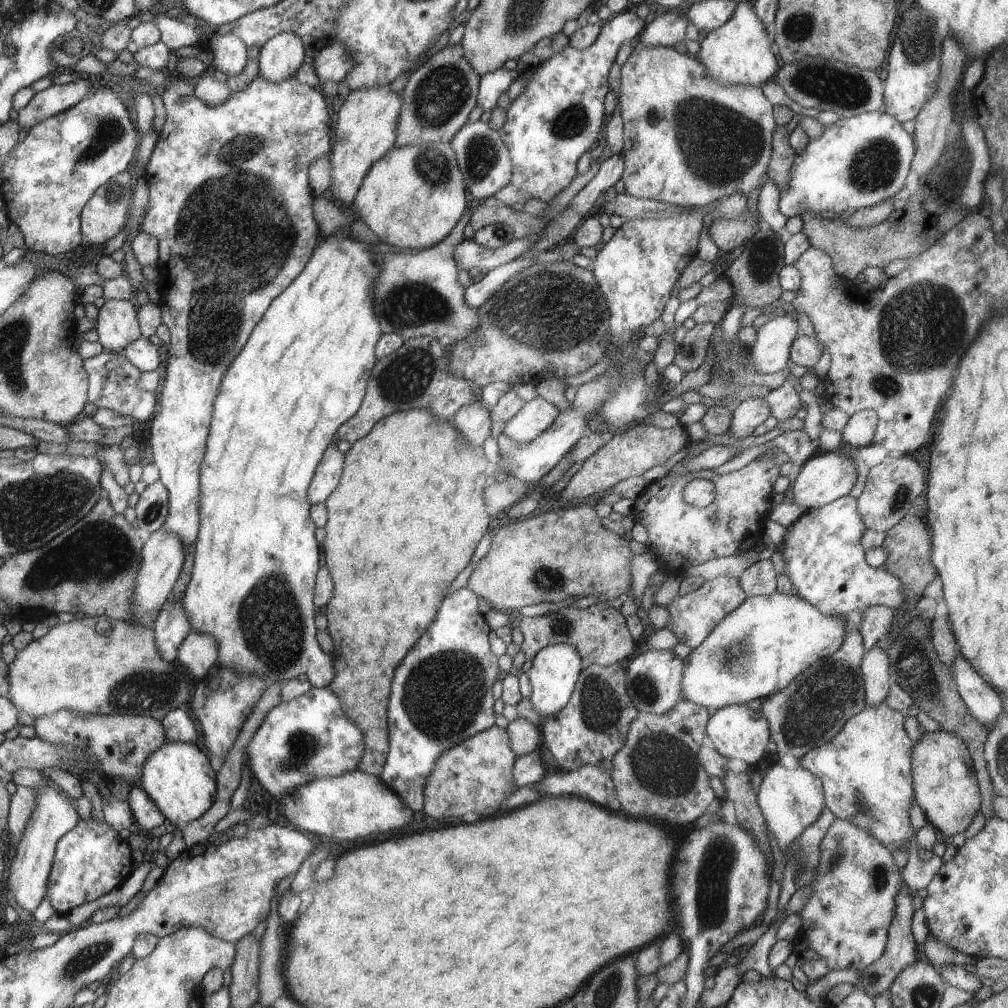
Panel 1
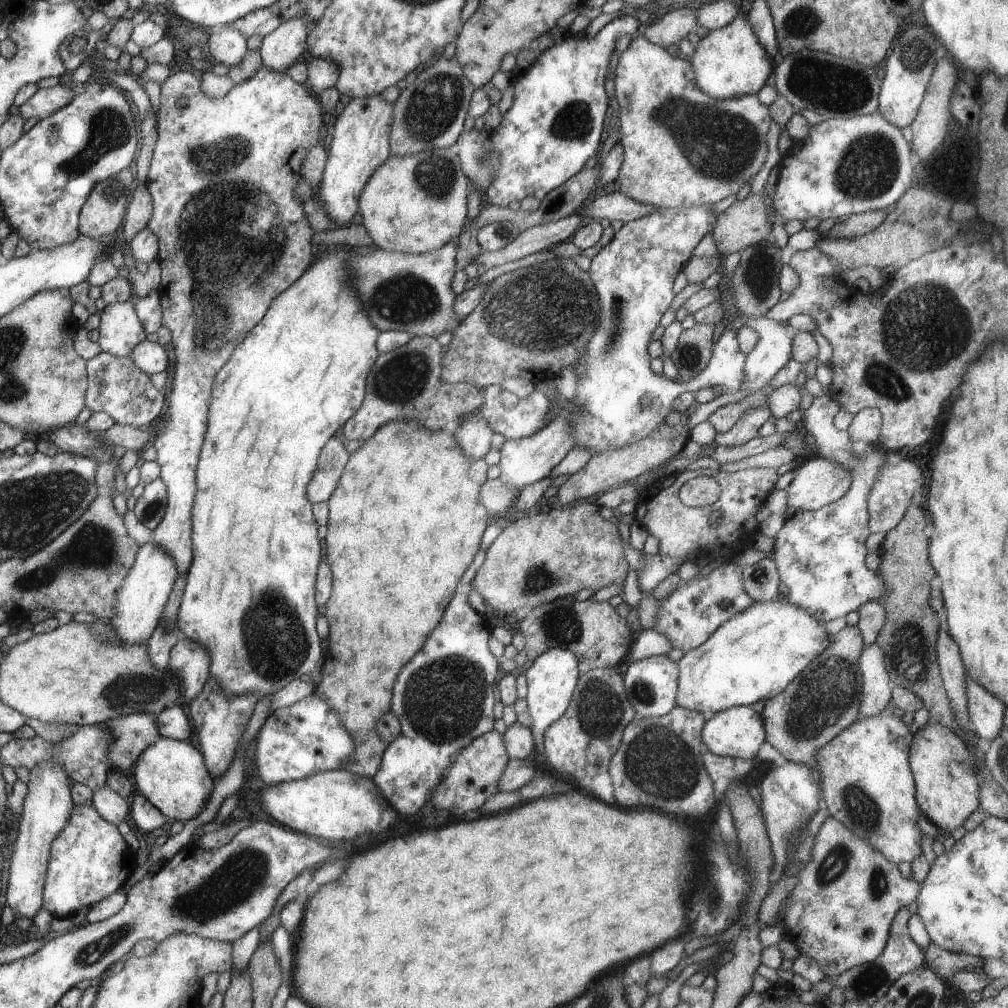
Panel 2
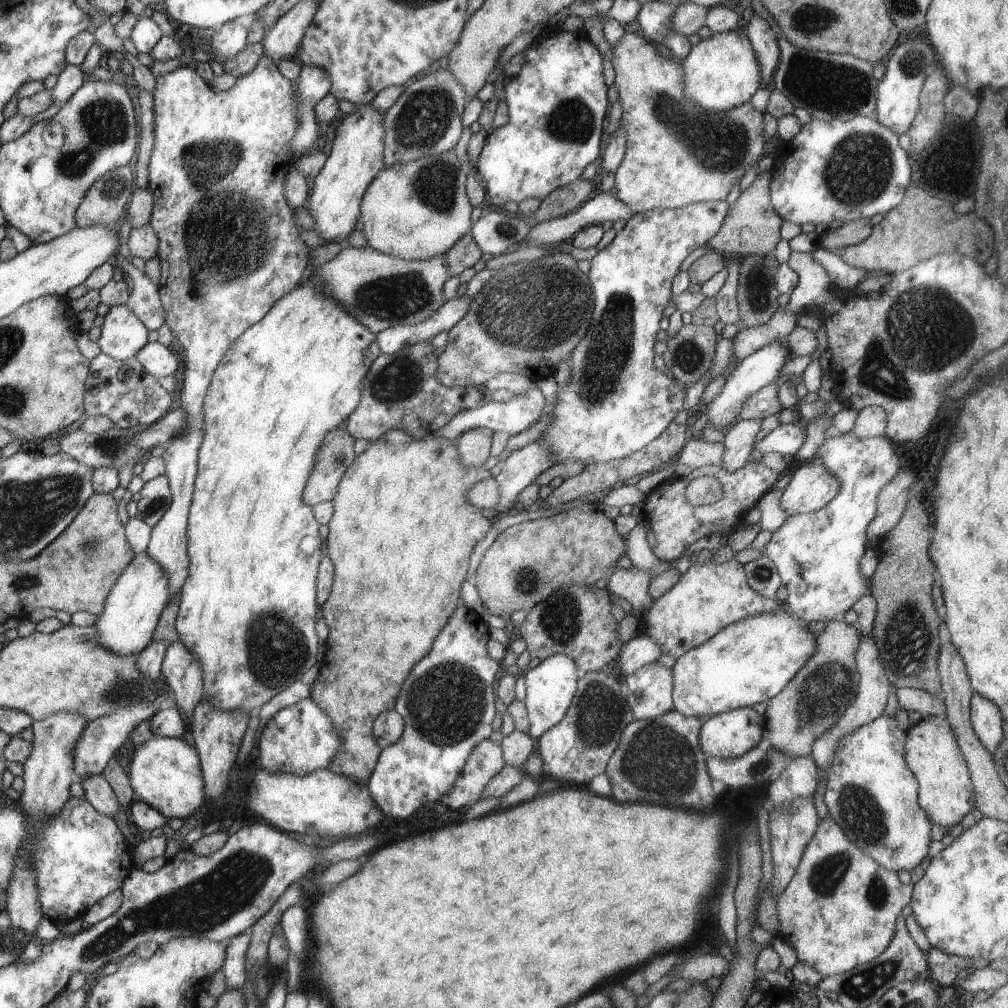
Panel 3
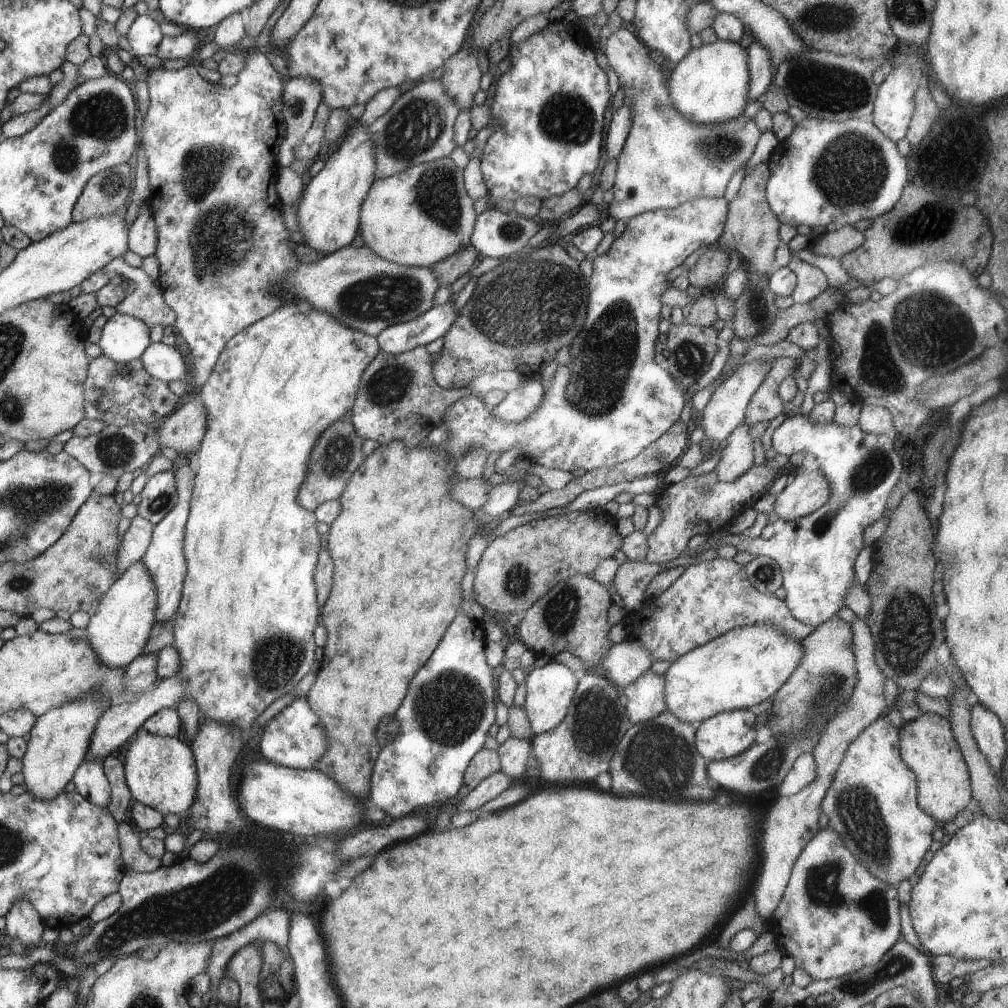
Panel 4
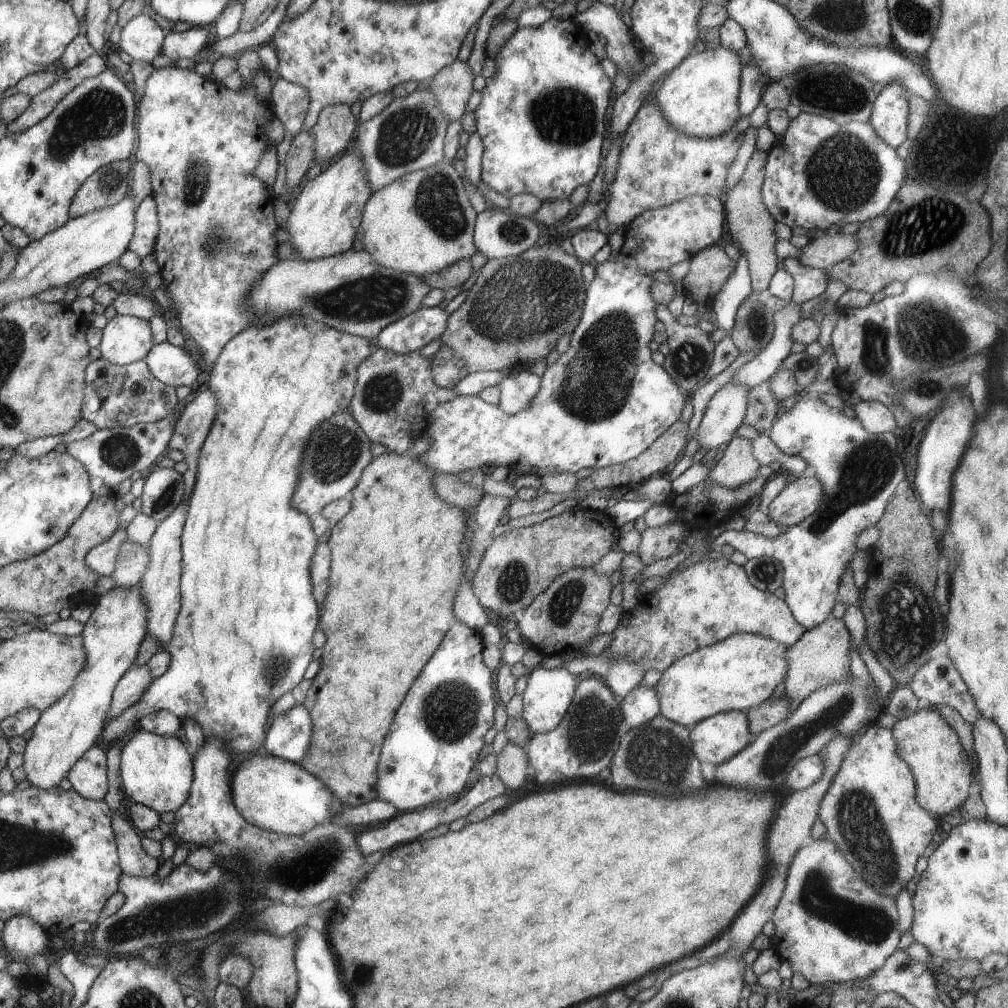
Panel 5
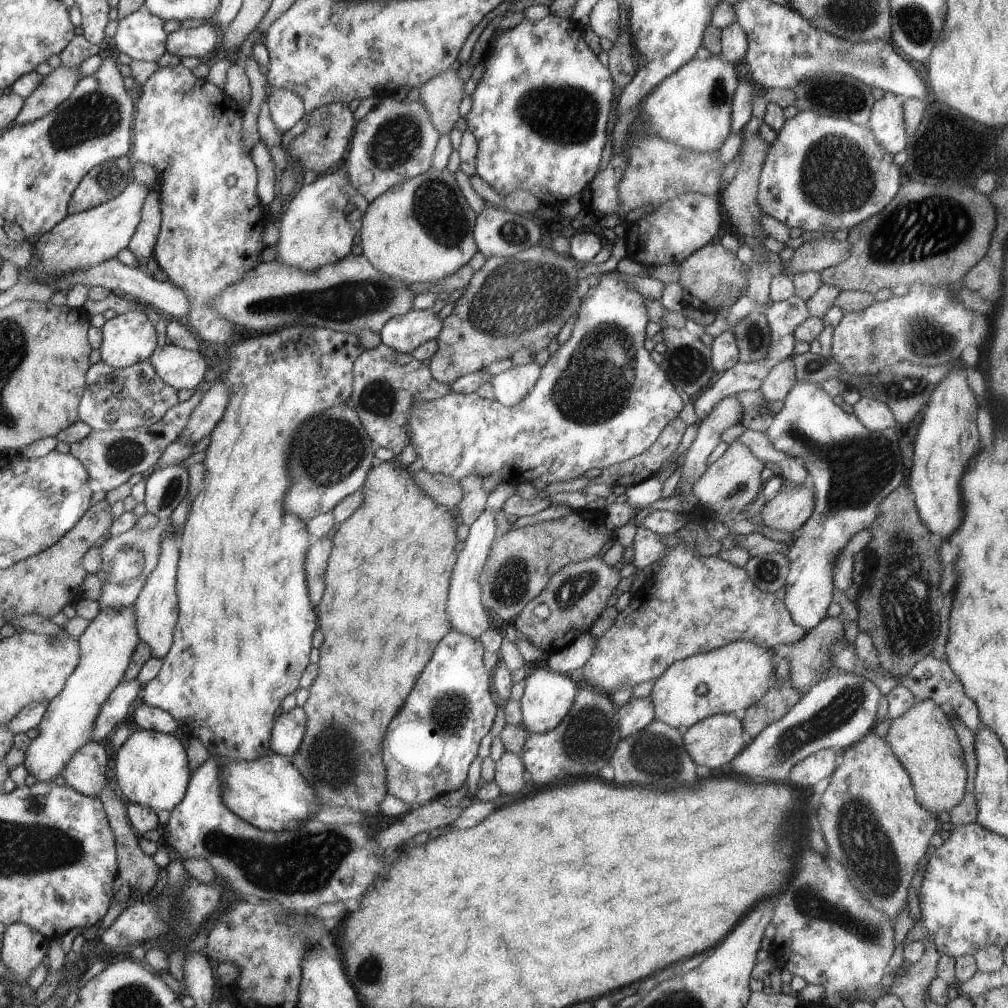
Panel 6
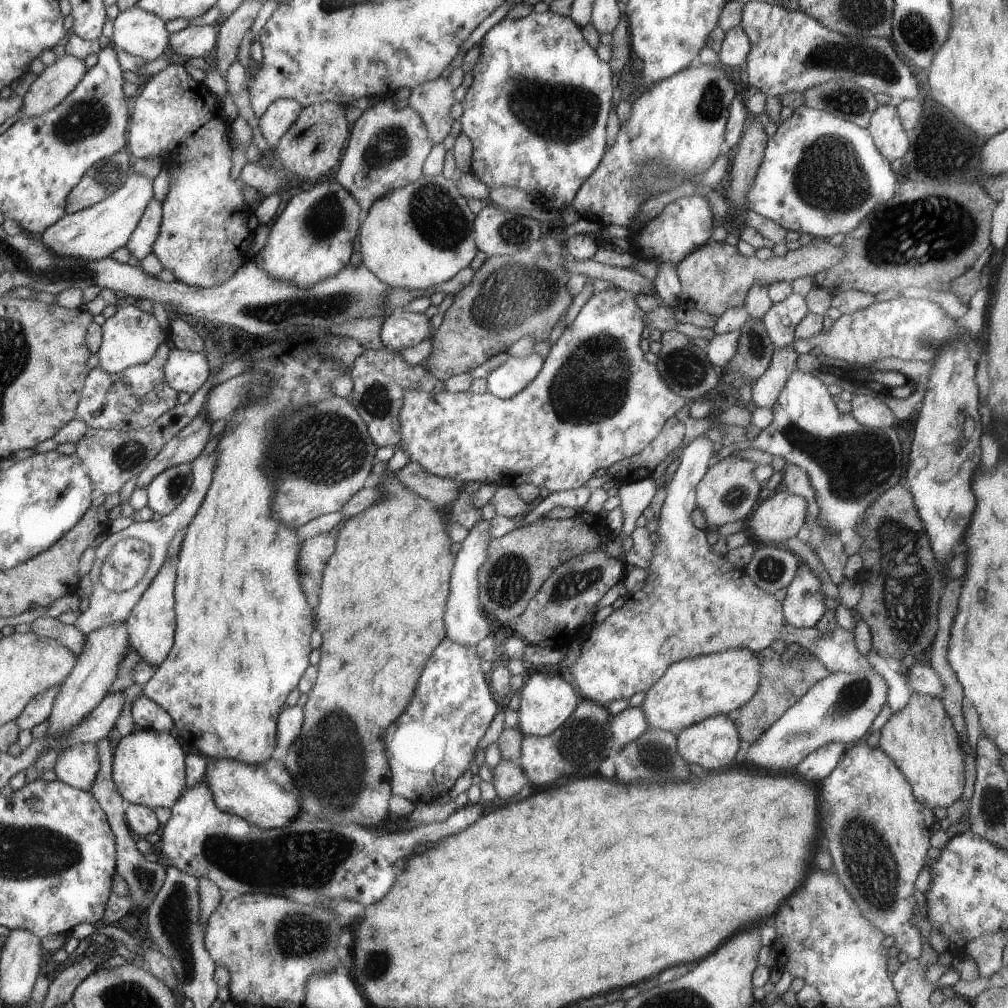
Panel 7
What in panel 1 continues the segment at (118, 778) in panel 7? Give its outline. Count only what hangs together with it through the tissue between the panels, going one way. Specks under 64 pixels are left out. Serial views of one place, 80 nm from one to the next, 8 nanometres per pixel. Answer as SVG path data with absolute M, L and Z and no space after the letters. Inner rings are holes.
M167 739L158 750L146 756L139 785L167 819L170 827L185 827L190 822L207 818L216 797L216 772L208 756L194 746Z

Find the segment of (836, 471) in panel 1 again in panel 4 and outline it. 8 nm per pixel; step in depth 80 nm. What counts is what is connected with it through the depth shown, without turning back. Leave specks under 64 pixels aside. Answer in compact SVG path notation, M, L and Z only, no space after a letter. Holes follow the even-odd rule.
M820 470L798 471L796 476L791 476L787 486L777 494L775 500L775 513L781 523L790 521L796 523L799 518L808 516L826 504L831 495L831 484L826 475Z

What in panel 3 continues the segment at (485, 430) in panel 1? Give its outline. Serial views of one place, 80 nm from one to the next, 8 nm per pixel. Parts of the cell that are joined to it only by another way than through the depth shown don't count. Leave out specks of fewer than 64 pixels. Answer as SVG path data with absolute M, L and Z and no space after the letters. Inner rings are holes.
M475 428L460 434L460 438L456 440L458 456L468 468L478 468L488 460L491 450L491 433Z

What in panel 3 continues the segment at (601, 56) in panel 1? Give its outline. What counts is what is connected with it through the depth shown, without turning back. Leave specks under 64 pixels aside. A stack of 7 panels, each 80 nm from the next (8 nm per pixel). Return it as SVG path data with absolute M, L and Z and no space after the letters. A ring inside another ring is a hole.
M559 27L557 34L550 36L550 38L544 38L542 40L534 40L526 50L524 50L525 63L522 66L519 74L514 77L507 78L505 80L505 86L503 89L503 100L508 105L510 121L506 122L505 126L500 126L496 130L489 132L489 136L486 140L486 145L479 156L476 168L486 186L486 194L488 194L488 200L490 204L503 209L504 204L509 200L512 202L524 201L525 199L536 198L540 201L546 199L553 191L557 191L561 187L565 187L566 184L576 181L584 168L590 164L590 162L596 162L596 158L600 156L600 142L604 142L602 139L602 128L604 118L606 118L606 110L608 110L608 96L607 85L603 78L603 56L598 52L596 44L592 44L583 30L579 30L576 33L565 32Z

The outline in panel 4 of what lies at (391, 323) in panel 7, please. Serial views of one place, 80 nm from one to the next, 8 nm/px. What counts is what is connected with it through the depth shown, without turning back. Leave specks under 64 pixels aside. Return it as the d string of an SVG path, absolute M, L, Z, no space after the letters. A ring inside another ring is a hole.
M448 301L430 307L420 316L392 327L385 328L377 339L381 351L385 353L403 353L444 336L457 321L460 310L454 302Z

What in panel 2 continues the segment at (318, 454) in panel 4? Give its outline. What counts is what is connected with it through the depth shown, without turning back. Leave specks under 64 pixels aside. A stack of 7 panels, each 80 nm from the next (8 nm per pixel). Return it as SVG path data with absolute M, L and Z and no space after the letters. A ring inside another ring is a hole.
M338 438L330 440L330 444L326 444L326 452L322 452L322 468L318 468L314 484L310 484L310 502L324 503L333 496L345 473L346 462L349 461L344 444Z

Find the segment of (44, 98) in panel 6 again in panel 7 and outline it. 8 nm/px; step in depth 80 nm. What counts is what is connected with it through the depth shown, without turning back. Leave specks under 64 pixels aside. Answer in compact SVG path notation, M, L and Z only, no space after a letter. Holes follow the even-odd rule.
M68 53L58 56L57 61L51 66L47 66L42 74L30 85L29 91L23 96L21 108L22 117L39 117L49 110L52 110L58 103L61 103L74 87L84 78L86 74L84 61Z

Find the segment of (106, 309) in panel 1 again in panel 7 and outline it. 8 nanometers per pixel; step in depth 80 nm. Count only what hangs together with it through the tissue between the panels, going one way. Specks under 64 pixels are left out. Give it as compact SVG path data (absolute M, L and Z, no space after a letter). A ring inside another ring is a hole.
M129 299L113 315L101 326L101 345L96 352L99 358L98 367L114 374L134 365L153 362L154 354L164 340L164 334L154 315L143 312L135 301Z

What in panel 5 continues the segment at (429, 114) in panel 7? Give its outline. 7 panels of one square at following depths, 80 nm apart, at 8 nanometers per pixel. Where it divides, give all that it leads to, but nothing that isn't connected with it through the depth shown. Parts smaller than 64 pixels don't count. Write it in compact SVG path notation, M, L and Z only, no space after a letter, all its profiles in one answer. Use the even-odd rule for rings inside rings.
M460 59L442 68L432 80L428 89L437 96L437 103L447 116L449 124L466 112L466 102L474 92L472 80L474 74L468 62Z

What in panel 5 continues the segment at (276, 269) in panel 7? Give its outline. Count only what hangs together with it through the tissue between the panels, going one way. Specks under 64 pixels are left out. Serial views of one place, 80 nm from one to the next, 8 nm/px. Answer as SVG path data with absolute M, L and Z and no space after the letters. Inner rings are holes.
M354 139L338 160L334 160L318 176L307 179L290 208L286 228L290 233L289 242L302 260L313 261L352 249L362 208L365 208L371 194L365 162Z

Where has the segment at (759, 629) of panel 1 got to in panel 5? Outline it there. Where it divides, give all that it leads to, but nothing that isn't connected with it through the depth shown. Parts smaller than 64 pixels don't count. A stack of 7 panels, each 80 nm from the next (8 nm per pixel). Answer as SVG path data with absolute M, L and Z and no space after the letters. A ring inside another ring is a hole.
M738 633L683 656L663 670L656 685L661 714L691 729L715 714L747 712L761 705L786 678L788 649L760 633Z

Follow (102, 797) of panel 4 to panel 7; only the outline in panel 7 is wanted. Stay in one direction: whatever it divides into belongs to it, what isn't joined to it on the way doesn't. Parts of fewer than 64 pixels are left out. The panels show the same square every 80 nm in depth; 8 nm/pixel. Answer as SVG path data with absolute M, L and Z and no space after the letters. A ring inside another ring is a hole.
M78 743L69 746L57 757L57 764L53 770L58 781L91 792L100 770L96 743Z

